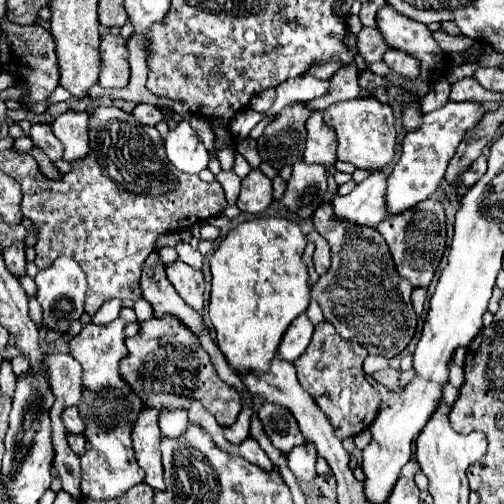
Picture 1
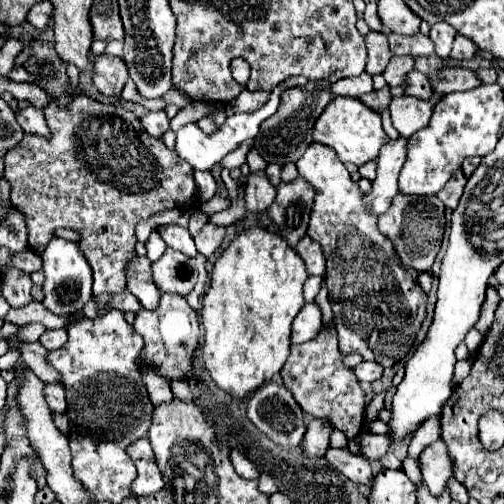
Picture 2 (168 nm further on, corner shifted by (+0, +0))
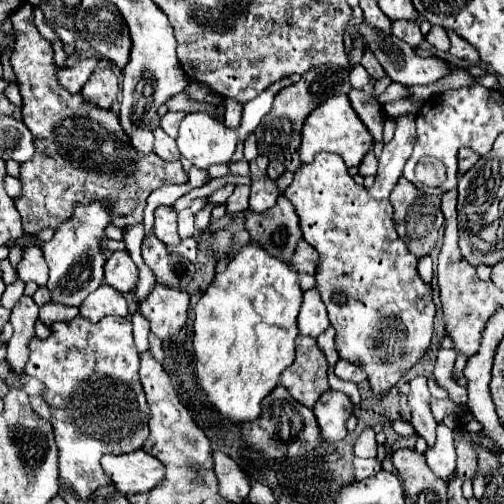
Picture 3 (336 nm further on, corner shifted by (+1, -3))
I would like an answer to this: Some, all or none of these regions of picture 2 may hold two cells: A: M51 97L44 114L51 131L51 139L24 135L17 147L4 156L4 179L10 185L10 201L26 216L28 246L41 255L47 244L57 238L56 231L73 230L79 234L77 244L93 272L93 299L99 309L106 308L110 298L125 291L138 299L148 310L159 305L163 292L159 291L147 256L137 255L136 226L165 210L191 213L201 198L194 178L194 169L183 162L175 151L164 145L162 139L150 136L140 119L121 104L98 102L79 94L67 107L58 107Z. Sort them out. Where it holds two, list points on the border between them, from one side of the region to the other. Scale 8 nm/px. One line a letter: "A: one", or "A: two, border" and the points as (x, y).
A: two, border (137, 255), (127, 264), (125, 270), (126, 290)

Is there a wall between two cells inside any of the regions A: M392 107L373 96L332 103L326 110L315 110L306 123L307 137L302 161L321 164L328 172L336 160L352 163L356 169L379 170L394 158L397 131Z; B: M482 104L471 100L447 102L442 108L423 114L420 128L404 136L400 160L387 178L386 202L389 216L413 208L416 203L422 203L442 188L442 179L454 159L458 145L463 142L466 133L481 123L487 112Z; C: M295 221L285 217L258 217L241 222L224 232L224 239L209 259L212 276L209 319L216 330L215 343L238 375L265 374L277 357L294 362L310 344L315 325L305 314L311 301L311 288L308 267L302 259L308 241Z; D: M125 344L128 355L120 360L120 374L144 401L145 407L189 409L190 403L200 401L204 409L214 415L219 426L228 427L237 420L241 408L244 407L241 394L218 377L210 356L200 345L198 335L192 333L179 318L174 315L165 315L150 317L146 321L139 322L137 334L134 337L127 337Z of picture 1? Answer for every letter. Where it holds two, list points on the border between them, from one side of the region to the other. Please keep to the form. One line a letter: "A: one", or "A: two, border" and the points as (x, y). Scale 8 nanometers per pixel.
A: two, border (323, 111), (322, 122), (335, 136), (337, 158)
B: one
C: two, border (304, 313), (302, 312), (289, 324), (280, 340), (276, 353), (277, 356)
D: one

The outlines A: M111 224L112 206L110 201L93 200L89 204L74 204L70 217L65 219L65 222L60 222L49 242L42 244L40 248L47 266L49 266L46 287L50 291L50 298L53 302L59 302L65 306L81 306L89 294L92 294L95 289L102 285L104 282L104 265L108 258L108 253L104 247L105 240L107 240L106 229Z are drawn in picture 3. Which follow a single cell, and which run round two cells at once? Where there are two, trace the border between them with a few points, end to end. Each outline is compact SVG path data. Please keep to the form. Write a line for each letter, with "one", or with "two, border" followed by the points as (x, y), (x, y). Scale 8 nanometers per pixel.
A: one

